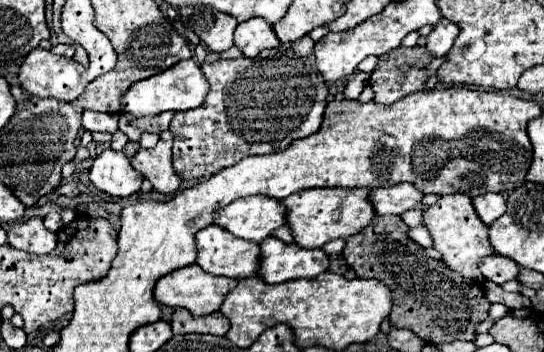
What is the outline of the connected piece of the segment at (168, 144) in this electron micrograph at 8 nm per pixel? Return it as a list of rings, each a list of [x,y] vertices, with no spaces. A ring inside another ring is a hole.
[[[160,133],[160,141],[152,149],[140,149],[132,157],[132,167],[150,179],[152,187],[160,193],[176,193],[182,177],[172,167],[172,133]]]

